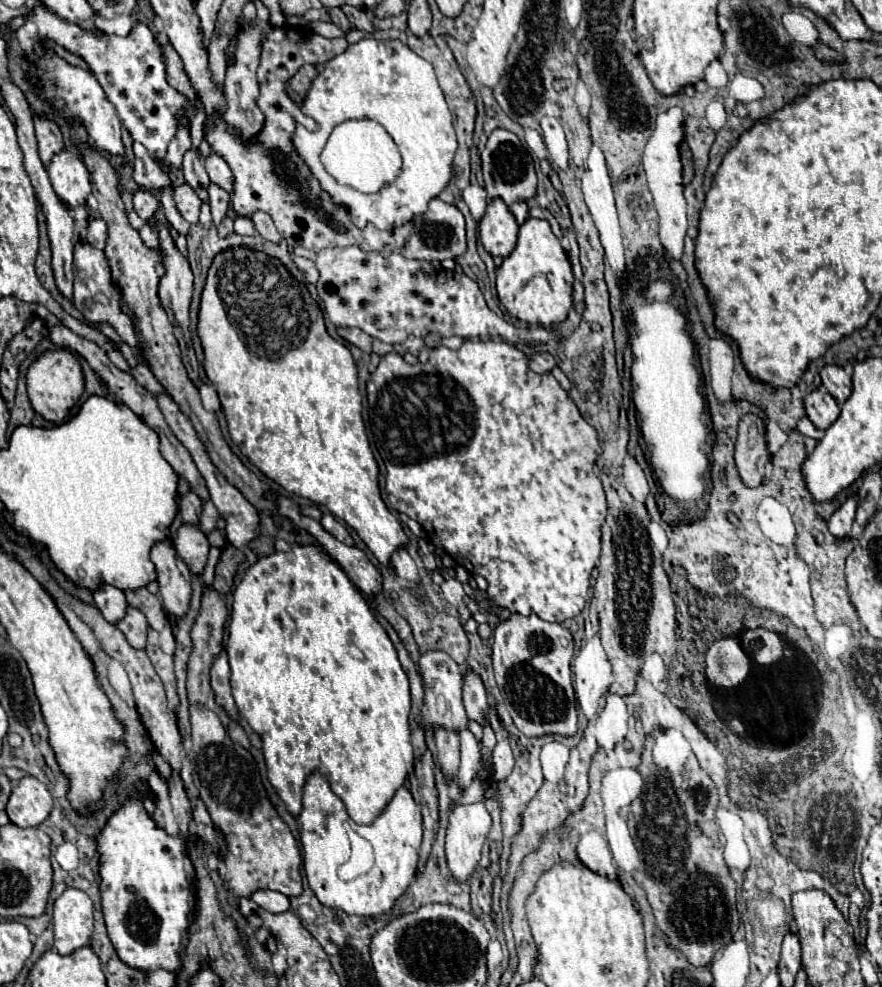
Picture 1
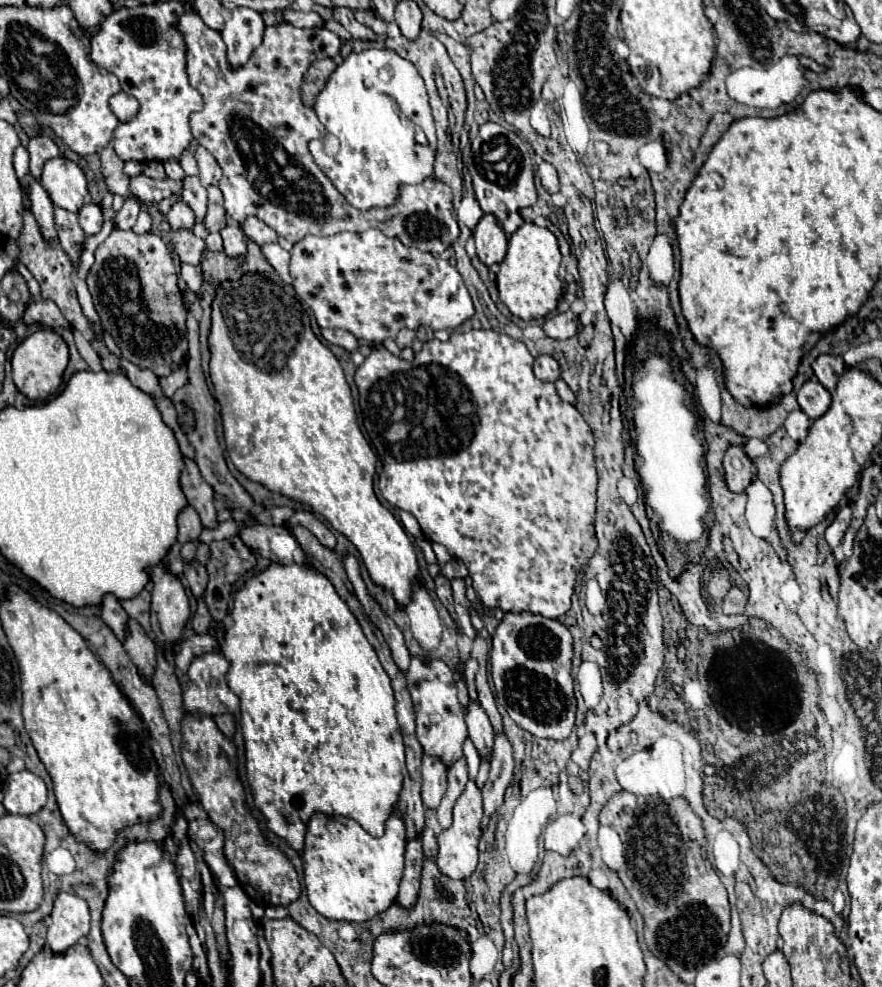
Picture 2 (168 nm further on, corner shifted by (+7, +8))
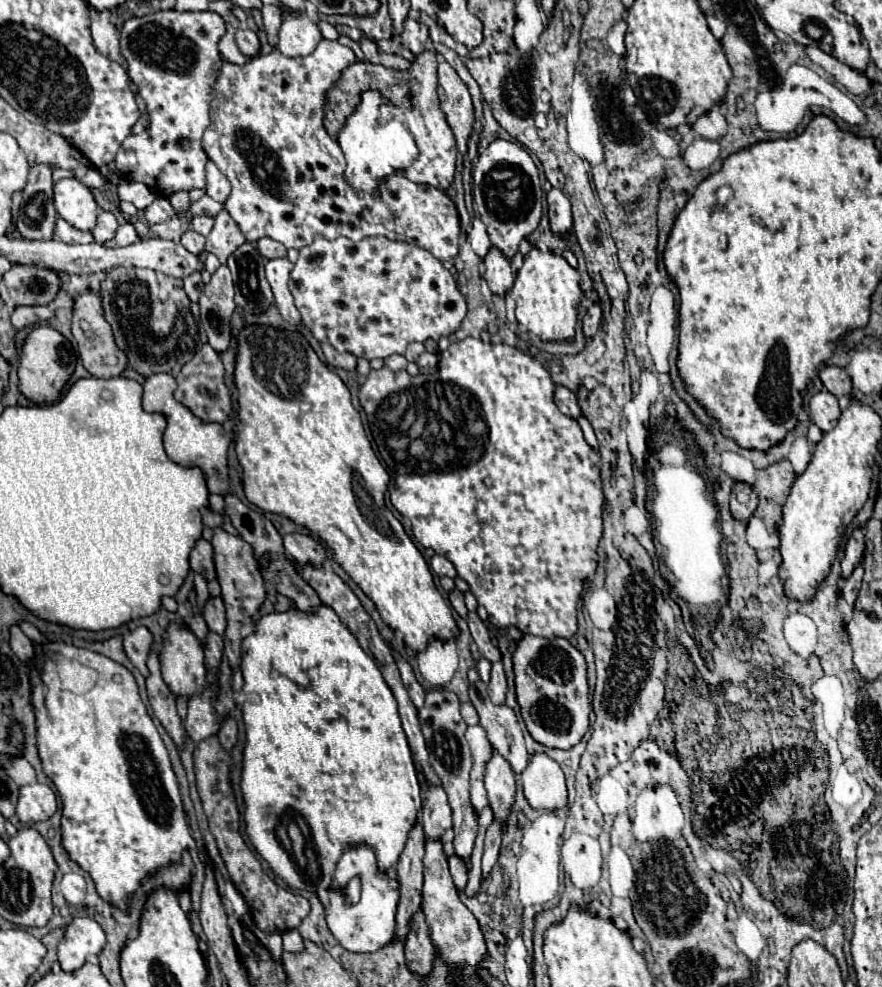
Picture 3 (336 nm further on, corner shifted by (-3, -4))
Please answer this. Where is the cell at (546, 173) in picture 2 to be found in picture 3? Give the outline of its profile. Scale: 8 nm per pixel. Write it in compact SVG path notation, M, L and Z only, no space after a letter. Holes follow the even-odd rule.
M552 189L546 195L548 201L548 221L554 235L568 235L572 231L572 211L570 201L560 189Z

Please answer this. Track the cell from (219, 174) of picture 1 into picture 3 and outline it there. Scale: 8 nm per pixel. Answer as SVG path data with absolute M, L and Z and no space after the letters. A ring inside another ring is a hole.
M212 161L206 163L206 181L208 181L206 193L212 199L224 203L228 199L228 195L230 195L230 181L220 173L220 169Z

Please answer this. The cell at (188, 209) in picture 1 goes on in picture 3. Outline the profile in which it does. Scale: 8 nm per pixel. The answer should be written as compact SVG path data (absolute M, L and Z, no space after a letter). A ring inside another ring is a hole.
M188 229L184 235L182 235L182 245L194 253L194 255L200 255L204 251L204 237L192 229Z

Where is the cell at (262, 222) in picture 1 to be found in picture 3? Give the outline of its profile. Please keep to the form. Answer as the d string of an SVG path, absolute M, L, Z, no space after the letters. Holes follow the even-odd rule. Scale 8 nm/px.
M262 237L258 243L256 243L256 249L260 251L262 257L266 259L276 259L276 257L286 257L286 247L278 241L272 241L268 237Z

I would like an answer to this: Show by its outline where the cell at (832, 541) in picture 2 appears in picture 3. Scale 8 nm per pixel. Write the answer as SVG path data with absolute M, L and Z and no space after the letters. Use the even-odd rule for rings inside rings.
M856 529L846 543L846 551L844 551L844 559L842 559L842 577L844 579L850 577L852 571L862 563L862 555L864 555L864 535L860 529Z

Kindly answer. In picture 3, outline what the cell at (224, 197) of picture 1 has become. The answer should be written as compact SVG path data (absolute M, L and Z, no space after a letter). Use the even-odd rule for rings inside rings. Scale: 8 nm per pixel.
M222 209L214 217L214 227L212 227L210 235L206 237L206 251L214 253L220 259L220 263L224 265L226 259L234 253L234 249L238 249L242 243L246 243L246 239L240 233L236 221L228 215L226 209Z

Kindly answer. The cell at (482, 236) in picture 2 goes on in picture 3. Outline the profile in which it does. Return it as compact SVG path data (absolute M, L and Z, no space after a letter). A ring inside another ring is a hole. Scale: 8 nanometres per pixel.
M494 247L484 259L484 279L488 283L488 289L500 297L504 297L514 285L514 273L510 269L510 261L502 257L502 253L498 253L498 249Z

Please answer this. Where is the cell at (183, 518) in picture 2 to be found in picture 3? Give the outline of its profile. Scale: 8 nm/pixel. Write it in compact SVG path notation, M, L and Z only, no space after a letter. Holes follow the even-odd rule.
M200 539L196 543L196 547L192 549L190 567L192 567L192 571L200 573L206 581L212 581L216 577L214 561L212 561L212 545L206 539Z

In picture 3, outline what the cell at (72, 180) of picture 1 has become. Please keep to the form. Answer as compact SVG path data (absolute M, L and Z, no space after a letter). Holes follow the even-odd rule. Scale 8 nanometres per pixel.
M62 179L54 185L54 207L80 231L92 231L96 225L96 201L90 189L76 179Z

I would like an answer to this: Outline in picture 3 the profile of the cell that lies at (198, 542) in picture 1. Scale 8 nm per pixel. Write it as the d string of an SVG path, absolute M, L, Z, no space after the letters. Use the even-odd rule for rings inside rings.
M210 597L206 607L204 607L204 619L208 623L208 629L212 633L224 635L226 629L226 613L224 613L224 603L220 597Z

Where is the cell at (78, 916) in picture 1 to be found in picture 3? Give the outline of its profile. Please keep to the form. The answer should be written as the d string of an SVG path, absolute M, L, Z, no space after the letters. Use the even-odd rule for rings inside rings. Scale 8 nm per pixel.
M90 917L74 919L58 945L58 961L64 971L76 971L86 963L88 955L98 955L106 945L102 927Z

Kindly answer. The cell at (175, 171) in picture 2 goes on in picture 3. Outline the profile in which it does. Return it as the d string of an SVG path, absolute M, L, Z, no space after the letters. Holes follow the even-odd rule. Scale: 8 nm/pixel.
M178 191L178 193L174 193L172 197L170 197L170 205L174 205L174 209L178 209L178 215L190 205L188 203L188 193L186 191Z

